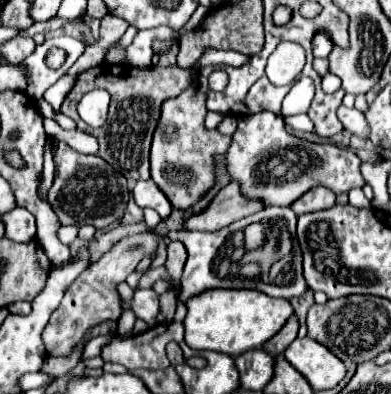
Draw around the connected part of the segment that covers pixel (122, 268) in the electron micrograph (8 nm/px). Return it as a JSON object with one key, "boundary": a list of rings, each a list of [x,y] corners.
{"boundary":[[[157,232],[137,234],[121,240],[117,246],[113,246],[111,252],[107,252],[101,260],[93,262],[65,292],[61,306],[51,314],[51,320],[47,328],[43,330],[43,342],[49,356],[67,356],[71,348],[83,340],[85,332],[91,326],[97,326],[105,320],[117,320],[121,316],[121,300],[117,292],[117,284],[123,282],[139,264],[139,260],[145,254],[151,254],[157,250],[163,236]]]}

